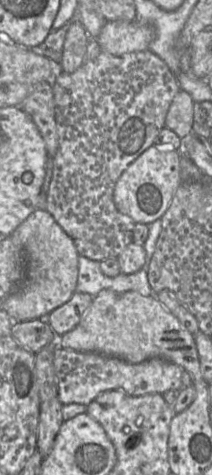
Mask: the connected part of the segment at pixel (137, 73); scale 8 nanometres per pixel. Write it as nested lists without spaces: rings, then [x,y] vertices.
[[[151,50],[133,52],[121,56],[114,56],[105,51],[101,51],[96,59],[83,62],[83,64],[73,73],[68,74],[62,72],[60,66],[56,67],[56,69],[57,70],[51,82],[55,103],[58,149],[54,156],[53,173],[47,193],[46,210],[73,240],[79,255],[99,262],[107,258],[118,257],[122,251],[133,242],[134,227],[136,223],[132,218],[119,212],[116,208],[113,200],[115,184],[121,174],[137,157],[139,157],[147,148],[156,144],[155,141],[158,134],[165,127],[165,119],[168,109],[181,88],[177,77],[170,70],[168,65]]]

